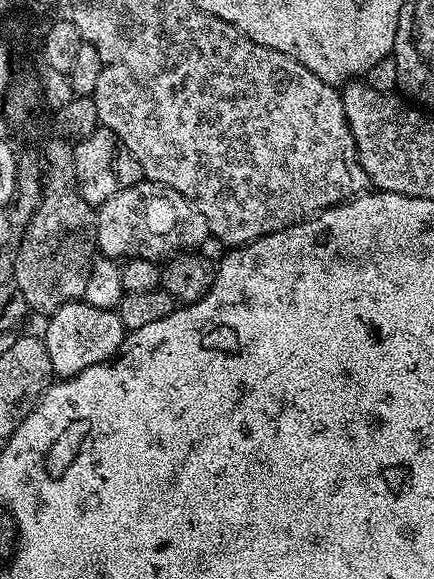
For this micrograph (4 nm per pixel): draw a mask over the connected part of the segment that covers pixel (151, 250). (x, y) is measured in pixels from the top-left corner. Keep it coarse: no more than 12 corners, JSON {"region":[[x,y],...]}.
{"region":[[148,179],[96,210],[97,253],[160,262],[196,250],[205,216]]}

